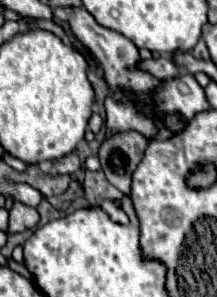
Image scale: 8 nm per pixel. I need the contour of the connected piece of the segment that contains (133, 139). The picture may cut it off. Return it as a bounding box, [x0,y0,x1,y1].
[98,130,148,226]

